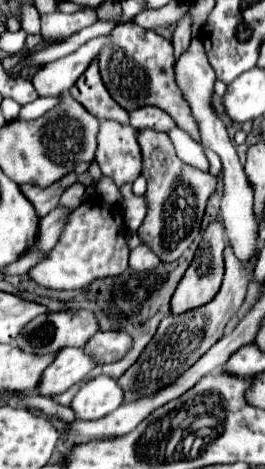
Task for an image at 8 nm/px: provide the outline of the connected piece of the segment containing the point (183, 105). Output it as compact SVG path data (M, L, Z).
M124 24L114 28L112 32L112 44L108 44L100 56L100 74L102 82L108 88L110 96L124 108L124 110L136 110L142 106L156 106L166 110L178 128L188 132L196 142L200 142L198 124L192 116L192 110L188 108L188 102L184 100L176 80L174 80L174 54L172 54L172 42L154 30L144 30L138 24Z

